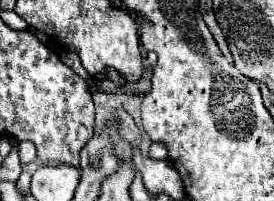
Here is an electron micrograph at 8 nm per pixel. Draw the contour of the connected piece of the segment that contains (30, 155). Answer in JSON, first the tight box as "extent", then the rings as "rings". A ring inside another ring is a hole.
{"extent":[19,141,37,163],"rings":[[[21,141],[19,143],[19,156],[21,163],[29,163],[37,157],[36,148],[30,141]]]}

